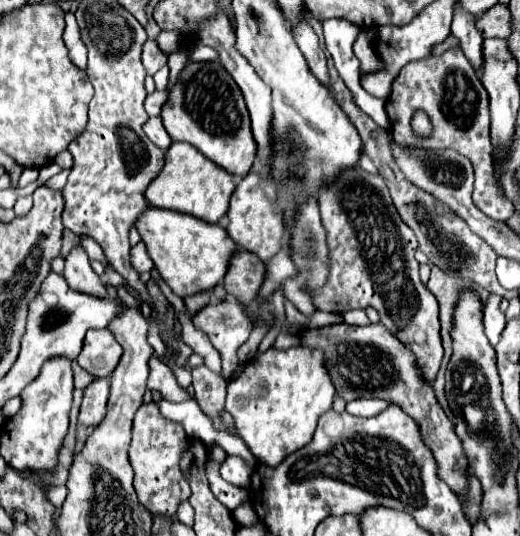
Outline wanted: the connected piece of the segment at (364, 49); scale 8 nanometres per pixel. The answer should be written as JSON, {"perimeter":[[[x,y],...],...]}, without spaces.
{"perimeter":[[[361,30],[353,50],[361,62],[361,74],[369,74],[369,70],[381,70],[381,62],[377,62],[377,54],[373,50],[369,36],[367,36],[367,30]]]}

